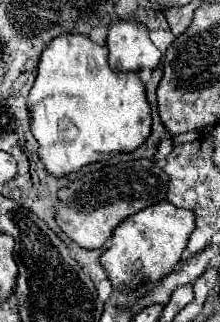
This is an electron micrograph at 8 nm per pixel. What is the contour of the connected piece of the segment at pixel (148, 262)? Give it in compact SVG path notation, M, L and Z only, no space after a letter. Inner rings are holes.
M170 201L154 203L132 217L126 217L112 235L112 247L102 255L102 265L108 273L108 279L114 287L136 283L140 277L152 279L158 283L180 261L182 251L186 249L188 237L194 229L194 213L174 207Z

